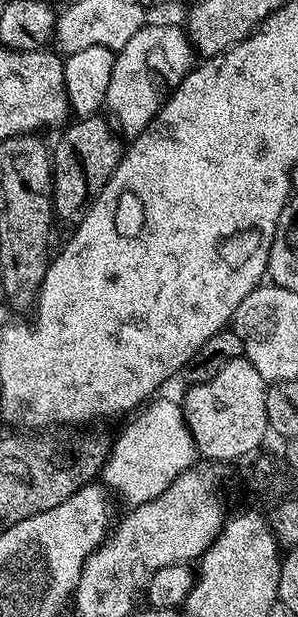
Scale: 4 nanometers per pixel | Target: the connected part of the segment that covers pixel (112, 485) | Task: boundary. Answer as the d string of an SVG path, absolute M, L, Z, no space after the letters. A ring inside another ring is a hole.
M154 397L136 415L138 418L127 423L121 435L112 439L109 456L105 459L104 485L114 495L117 493L129 508L155 500L155 496L167 492L169 485L199 458L197 445L185 423L184 409L171 399L161 397Z

